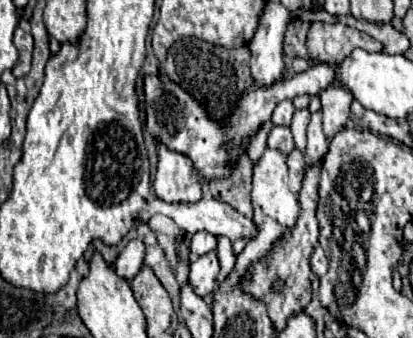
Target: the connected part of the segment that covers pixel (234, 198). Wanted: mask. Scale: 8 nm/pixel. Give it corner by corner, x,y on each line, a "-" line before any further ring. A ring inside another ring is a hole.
240,154
240,158
236,158
236,166
232,166
232,174
228,178
212,180
208,182
208,186
214,198
230,204
246,218
252,218
252,162
246,154

